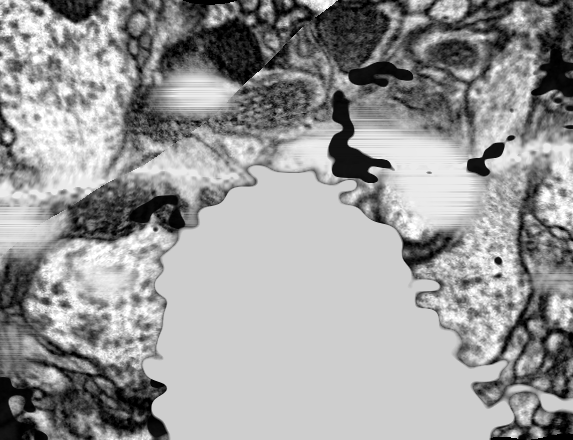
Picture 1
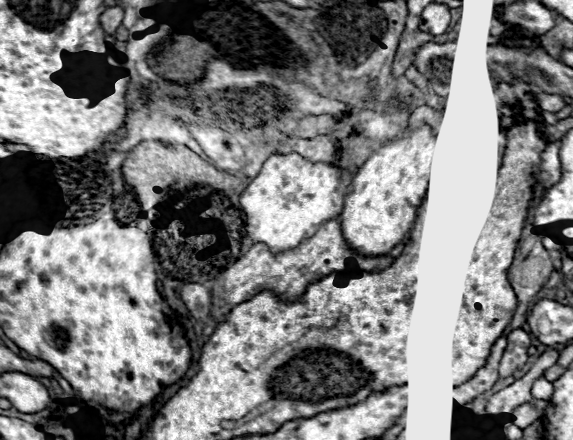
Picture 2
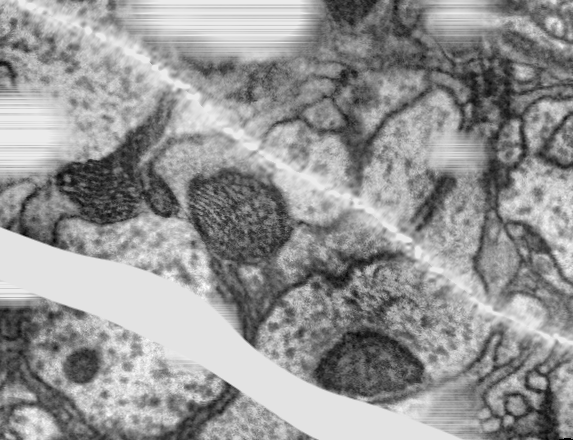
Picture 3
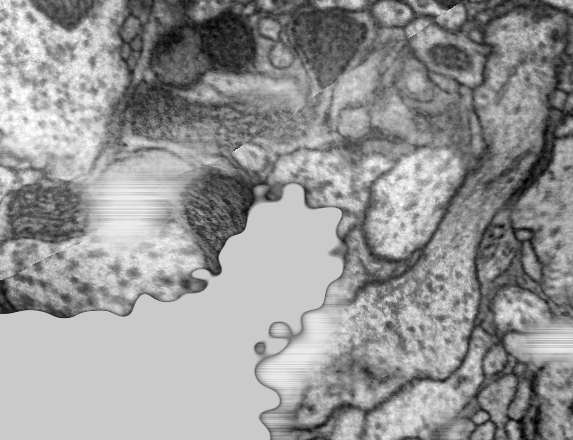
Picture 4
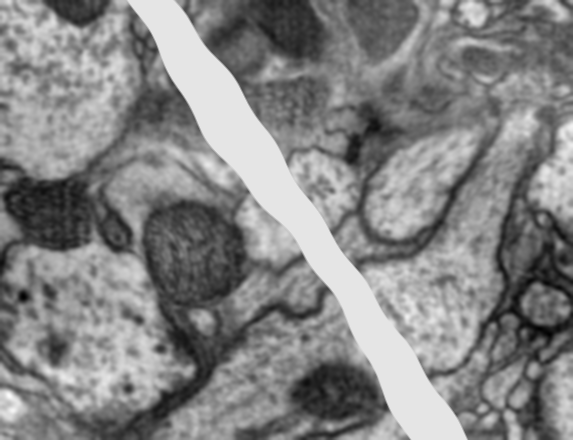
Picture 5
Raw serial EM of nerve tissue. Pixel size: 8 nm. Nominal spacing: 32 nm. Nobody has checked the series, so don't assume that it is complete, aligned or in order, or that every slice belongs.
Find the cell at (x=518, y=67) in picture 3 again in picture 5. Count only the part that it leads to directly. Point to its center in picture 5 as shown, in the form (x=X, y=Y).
(x=564, y=90)

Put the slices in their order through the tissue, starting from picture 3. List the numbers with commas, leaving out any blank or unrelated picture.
3, 2, 5, 1, 4

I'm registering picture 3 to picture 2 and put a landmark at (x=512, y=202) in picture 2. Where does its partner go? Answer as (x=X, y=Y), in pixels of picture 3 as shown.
(x=473, y=181)

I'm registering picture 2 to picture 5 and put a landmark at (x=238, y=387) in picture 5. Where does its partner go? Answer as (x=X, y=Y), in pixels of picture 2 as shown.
(x=223, y=376)

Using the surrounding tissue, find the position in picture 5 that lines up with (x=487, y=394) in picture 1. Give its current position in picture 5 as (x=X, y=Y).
(x=464, y=382)

